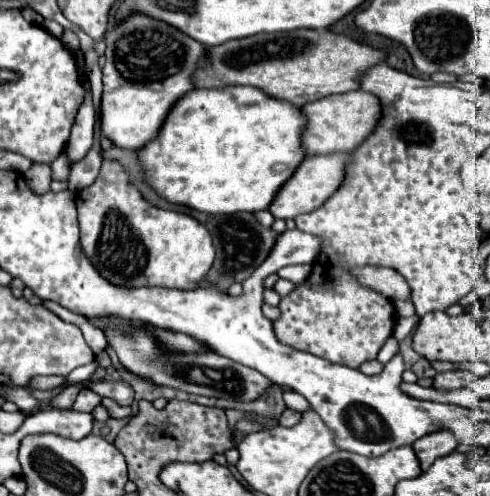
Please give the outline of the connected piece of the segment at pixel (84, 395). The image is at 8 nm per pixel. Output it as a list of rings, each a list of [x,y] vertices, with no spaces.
[[[85,389],[85,391],[81,391],[81,393],[79,393],[77,401],[73,403],[73,409],[91,413],[91,411],[93,411],[93,409],[95,409],[99,403],[101,403],[101,397],[99,397],[97,393],[93,393],[91,389]]]

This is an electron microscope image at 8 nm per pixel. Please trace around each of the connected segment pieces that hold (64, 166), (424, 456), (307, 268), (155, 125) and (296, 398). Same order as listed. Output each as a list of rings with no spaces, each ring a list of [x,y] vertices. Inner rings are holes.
[[[59,155],[53,163],[51,163],[51,169],[53,169],[53,179],[59,179],[59,181],[65,181],[67,175],[69,175],[69,161],[65,155]]]
[[[437,431],[433,435],[425,435],[413,443],[413,449],[421,461],[421,469],[427,471],[435,459],[453,453],[457,447],[457,439],[451,431]]]
[[[297,264],[282,268],[278,276],[287,279],[295,284],[303,282],[312,270],[311,264]]]
[[[137,11],[127,15],[119,25],[109,27],[105,43],[101,131],[117,147],[137,151],[157,137],[159,127],[163,127],[177,99],[195,89],[193,67],[197,67],[197,59],[205,55],[205,45],[169,27],[169,23]]]
[[[285,391],[285,393],[283,393],[283,401],[285,401],[285,405],[287,405],[289,409],[299,411],[299,413],[305,413],[305,411],[311,409],[309,403],[307,403],[307,399],[305,399],[303,395],[297,395],[295,391]]]

